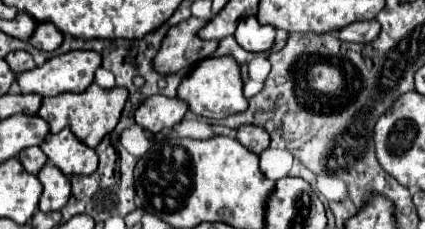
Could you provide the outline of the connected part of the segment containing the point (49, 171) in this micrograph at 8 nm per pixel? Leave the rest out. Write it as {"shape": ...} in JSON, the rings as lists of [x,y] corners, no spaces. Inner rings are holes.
{"shape":[[[50,163],[40,169],[38,179],[42,183],[40,211],[60,211],[70,197],[70,179]]]}

